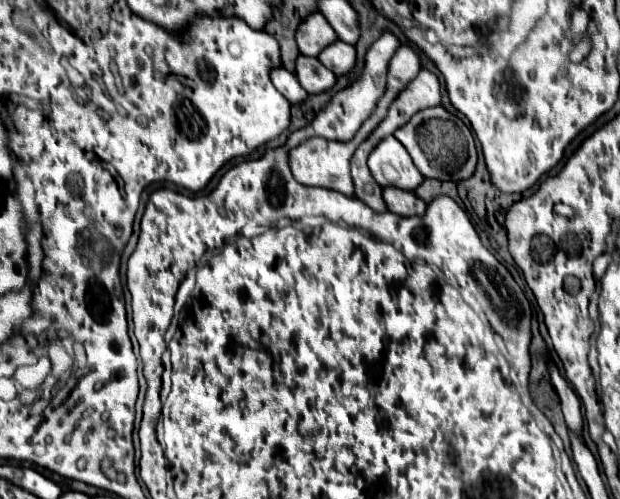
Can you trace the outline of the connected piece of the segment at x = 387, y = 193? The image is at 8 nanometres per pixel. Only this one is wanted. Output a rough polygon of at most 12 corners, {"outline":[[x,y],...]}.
{"outline":[[385,187],[387,211],[403,217],[423,215],[427,207],[417,195]]}

